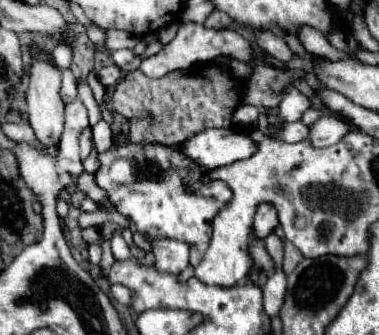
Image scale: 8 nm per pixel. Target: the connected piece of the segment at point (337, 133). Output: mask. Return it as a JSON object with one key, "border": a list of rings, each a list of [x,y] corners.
{"border":[[[324,114],[310,126],[308,140],[314,148],[326,148],[340,142],[346,132],[348,132],[348,124],[342,118]]]}

